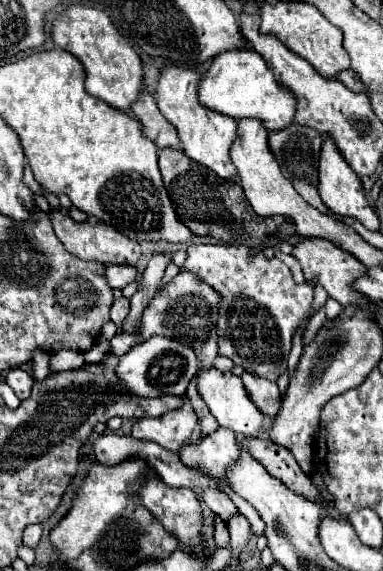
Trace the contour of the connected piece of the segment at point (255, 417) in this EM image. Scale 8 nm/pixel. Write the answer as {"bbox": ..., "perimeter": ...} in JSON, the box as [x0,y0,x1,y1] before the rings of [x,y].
{"bbox":[197,368,265,438],"perimeter":[[[199,368],[197,390],[199,390],[199,396],[205,400],[205,404],[209,406],[211,414],[217,418],[219,426],[231,428],[239,436],[247,436],[247,438],[257,436],[259,430],[263,428],[265,416],[255,408],[255,404],[251,402],[251,398],[245,394],[241,378],[237,378],[233,372],[221,372],[217,368],[209,368],[209,370]]]}

